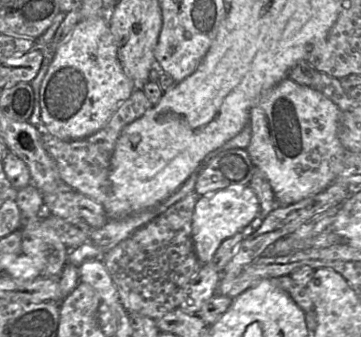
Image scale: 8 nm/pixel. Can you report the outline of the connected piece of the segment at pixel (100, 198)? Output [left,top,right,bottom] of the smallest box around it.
[42,89,152,219]

